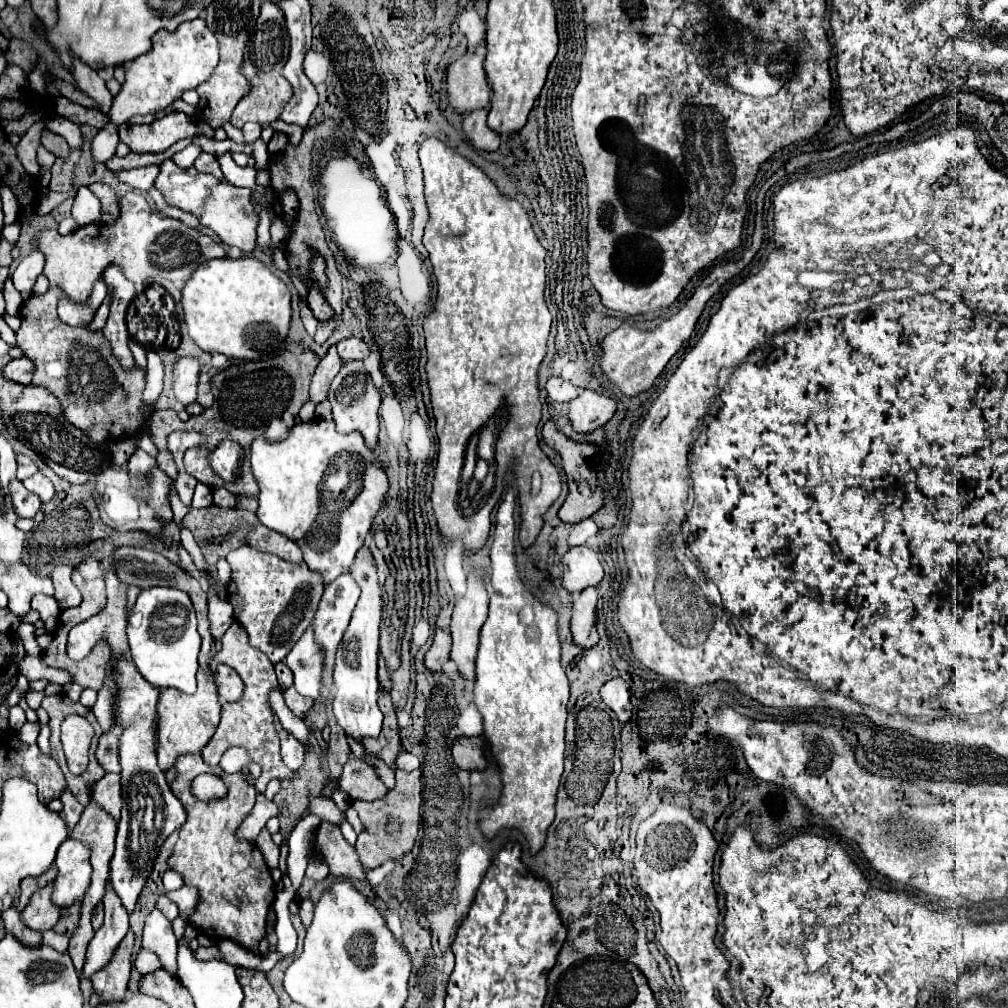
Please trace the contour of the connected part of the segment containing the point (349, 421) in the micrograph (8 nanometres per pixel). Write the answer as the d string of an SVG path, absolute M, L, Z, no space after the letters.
M351 360L341 366L339 374L335 376L331 388L329 388L329 402L333 406L333 418L339 432L351 432L357 430L363 434L369 448L377 446L377 432L379 432L379 404L381 404L381 392L375 388L371 376L367 374L363 360Z

